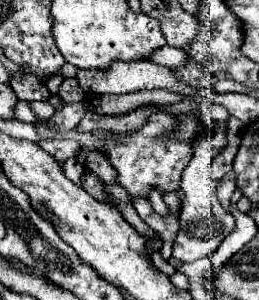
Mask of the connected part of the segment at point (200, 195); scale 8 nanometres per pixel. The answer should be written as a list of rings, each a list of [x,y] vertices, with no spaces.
[[[216,123],[216,133],[208,139],[198,141],[196,153],[182,173],[180,189],[184,191],[184,201],[180,211],[180,231],[176,235],[174,249],[172,249],[172,255],[178,261],[196,261],[202,257],[210,257],[214,249],[218,249],[218,245],[232,233],[236,225],[234,215],[220,205],[216,191],[212,189],[212,179],[208,175],[210,163],[218,153],[224,151],[224,147],[226,147],[226,123]]]

